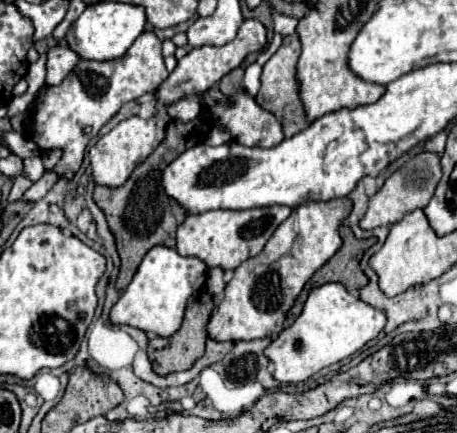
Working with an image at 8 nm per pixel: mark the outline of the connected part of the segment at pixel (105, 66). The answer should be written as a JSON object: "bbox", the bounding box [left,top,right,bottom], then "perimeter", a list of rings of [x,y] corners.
{"bbox":[27,31,169,179],"perimeter":[[[143,31],[127,49],[127,57],[123,55],[113,61],[81,59],[65,81],[59,85],[45,85],[45,93],[37,99],[27,125],[31,139],[41,151],[61,149],[63,155],[53,171],[59,177],[73,179],[81,167],[89,139],[99,133],[99,129],[121,109],[121,105],[141,97],[147,91],[155,91],[167,79],[167,75],[169,73],[161,55],[161,41],[153,31]]]}

